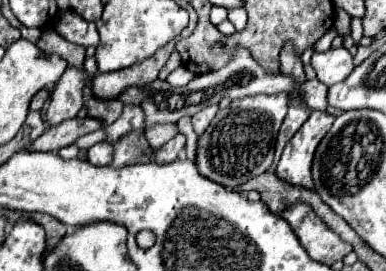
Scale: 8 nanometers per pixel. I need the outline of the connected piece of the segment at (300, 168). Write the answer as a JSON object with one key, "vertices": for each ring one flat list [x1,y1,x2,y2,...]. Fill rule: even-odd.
{"vertices":[[313,111,303,127,293,135,293,139,285,145,281,161,277,165,279,179,313,189,311,181,311,161,319,141,331,129,335,117,327,111]]}

